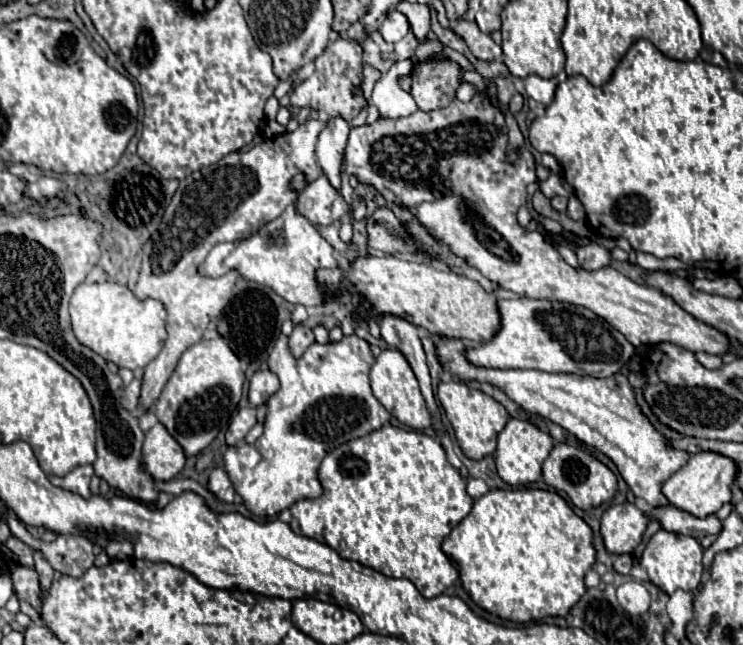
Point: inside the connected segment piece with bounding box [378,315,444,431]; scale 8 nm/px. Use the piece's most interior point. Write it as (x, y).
(399, 334)

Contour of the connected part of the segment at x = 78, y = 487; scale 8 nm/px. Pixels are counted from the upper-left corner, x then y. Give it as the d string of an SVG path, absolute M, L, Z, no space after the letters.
M84 465L84 467L72 469L66 477L52 477L50 475L50 483L56 485L56 487L60 487L60 489L68 489L72 493L78 493L82 497L92 497L90 489L88 489L92 475L94 475L92 465Z

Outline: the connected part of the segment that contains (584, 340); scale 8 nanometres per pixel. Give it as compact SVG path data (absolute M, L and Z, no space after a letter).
M498 299L500 313L500 329L496 335L480 345L472 345L464 351L466 359L474 367L490 367L490 369L540 369L548 373L574 373L574 375L590 375L590 377L610 377L624 367L624 363L634 357L636 349L618 333L610 323L602 317L594 315L586 307L562 303L562 301L546 301L546 299Z

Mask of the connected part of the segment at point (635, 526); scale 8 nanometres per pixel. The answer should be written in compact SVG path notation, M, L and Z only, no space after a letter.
M632 503L608 507L602 515L600 527L606 551L612 555L632 553L634 547L640 543L646 525L646 515Z

